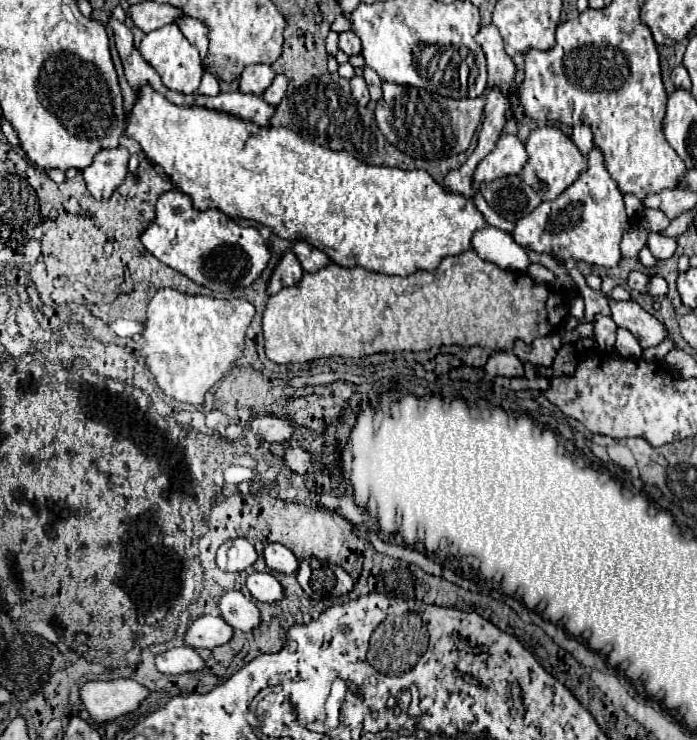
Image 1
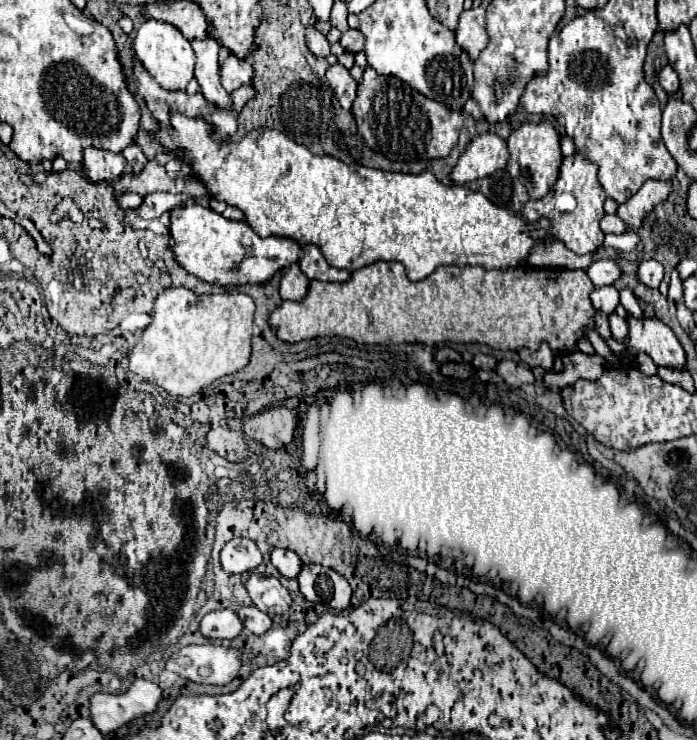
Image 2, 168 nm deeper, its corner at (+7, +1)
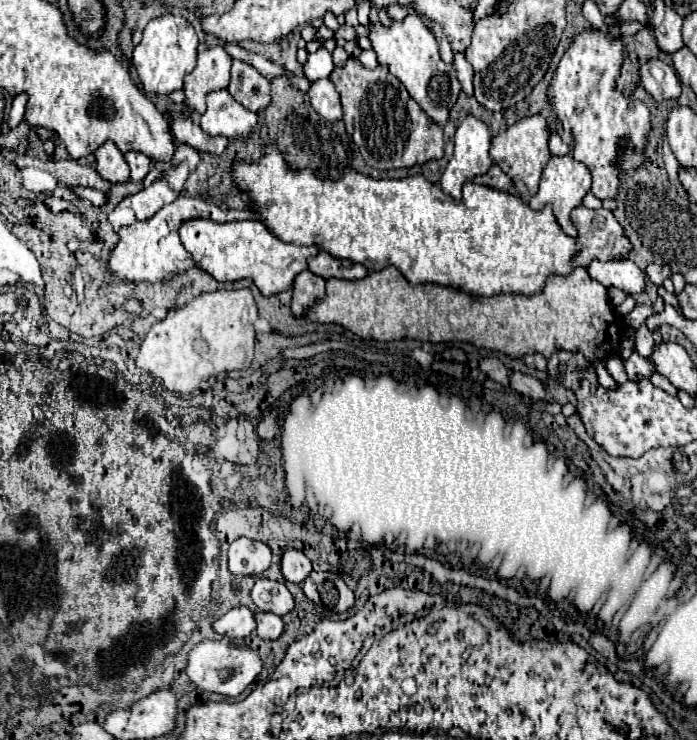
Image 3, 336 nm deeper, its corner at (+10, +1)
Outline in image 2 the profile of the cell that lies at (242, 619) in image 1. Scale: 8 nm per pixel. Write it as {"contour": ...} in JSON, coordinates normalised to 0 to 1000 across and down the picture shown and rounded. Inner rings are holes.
{"contour":[[[346,819],[340,827],[343,827],[343,835],[349,838],[352,849],[357,854],[363,854],[363,857],[380,857],[389,849],[389,843],[392,843],[389,832],[374,827],[366,819]]]}

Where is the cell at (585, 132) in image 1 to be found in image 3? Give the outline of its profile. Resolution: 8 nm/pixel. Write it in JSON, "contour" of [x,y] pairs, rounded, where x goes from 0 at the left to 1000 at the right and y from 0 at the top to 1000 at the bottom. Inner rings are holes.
{"contour":[[[792,181],[789,184],[789,205],[795,211],[806,211],[806,208],[818,208],[818,200],[806,192],[806,186],[801,181]]]}

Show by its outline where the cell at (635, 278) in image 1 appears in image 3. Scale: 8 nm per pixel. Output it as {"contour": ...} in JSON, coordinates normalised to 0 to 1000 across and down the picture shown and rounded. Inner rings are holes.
{"contour":[[[930,357],[927,362],[927,370],[933,376],[933,381],[938,381],[941,386],[947,386],[956,376],[961,376],[961,362],[958,359],[944,359],[944,357]]]}

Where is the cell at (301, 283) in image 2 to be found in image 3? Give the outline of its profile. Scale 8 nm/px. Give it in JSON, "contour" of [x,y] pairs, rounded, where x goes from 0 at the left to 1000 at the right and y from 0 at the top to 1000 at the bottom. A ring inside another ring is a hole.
{"contour":[[[436,365],[422,378],[416,416],[419,422],[425,422],[425,427],[430,427],[462,400],[465,400],[465,376],[448,370],[445,365]]]}

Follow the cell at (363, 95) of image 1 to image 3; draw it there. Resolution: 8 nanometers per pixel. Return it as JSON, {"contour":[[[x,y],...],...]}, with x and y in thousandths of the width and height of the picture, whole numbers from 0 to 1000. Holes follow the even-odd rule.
{"contour":[[[459,105],[448,111],[442,122],[445,138],[451,149],[471,165],[482,165],[491,159],[491,141],[488,141],[488,127],[482,124],[482,116],[476,114],[476,105]]]}

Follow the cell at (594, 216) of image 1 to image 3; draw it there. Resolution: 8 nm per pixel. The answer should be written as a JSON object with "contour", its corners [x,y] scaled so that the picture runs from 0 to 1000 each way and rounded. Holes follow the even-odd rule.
{"contour":[[[792,211],[789,219],[783,222],[780,232],[778,232],[772,262],[758,273],[758,278],[763,284],[778,284],[783,276],[792,276],[795,292],[798,292],[803,308],[809,311],[809,316],[826,322],[829,319],[829,308],[821,300],[821,284],[835,278],[835,270],[844,262],[846,251],[849,251],[849,235],[844,232],[844,227],[838,222],[826,219],[821,211]]]}

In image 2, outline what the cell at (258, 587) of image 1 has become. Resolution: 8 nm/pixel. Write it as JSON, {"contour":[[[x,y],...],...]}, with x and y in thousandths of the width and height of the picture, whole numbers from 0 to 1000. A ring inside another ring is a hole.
{"contour":[[[360,776],[360,781],[354,784],[354,800],[357,800],[363,816],[374,827],[383,827],[386,832],[415,827],[418,805],[415,805],[412,795],[392,778]]]}

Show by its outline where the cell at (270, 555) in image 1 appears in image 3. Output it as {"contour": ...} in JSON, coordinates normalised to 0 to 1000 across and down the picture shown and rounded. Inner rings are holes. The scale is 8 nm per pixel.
{"contour":[[[410,743],[405,749],[405,776],[413,786],[430,789],[445,773],[448,773],[448,762],[430,743]]]}

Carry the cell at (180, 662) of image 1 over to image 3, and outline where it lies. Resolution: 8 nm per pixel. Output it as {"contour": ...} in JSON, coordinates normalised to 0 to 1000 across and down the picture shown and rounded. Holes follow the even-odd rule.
{"contour":[[[327,862],[307,865],[307,868],[304,865],[287,868],[270,881],[270,897],[267,897],[267,911],[284,930],[298,935],[313,935],[330,943],[341,941],[359,922],[364,922],[373,905],[376,905],[373,886],[356,873],[350,876],[336,873]]]}

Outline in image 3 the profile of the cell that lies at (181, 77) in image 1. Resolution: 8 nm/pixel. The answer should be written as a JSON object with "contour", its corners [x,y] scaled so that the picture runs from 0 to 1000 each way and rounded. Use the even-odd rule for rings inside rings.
{"contour":[[[235,19],[215,27],[207,38],[204,57],[192,62],[189,73],[189,84],[207,122],[224,127],[244,127],[250,122],[261,122],[264,103],[275,97],[281,89],[281,65],[284,65],[284,49],[278,38],[267,30],[267,24]]]}

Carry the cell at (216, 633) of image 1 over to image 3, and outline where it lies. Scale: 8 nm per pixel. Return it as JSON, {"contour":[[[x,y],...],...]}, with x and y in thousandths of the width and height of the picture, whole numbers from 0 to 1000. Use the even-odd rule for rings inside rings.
{"contour":[[[344,819],[344,822],[333,822],[330,827],[324,827],[319,835],[313,835],[304,843],[307,854],[313,854],[316,859],[327,859],[327,862],[353,862],[364,849],[364,830]]]}

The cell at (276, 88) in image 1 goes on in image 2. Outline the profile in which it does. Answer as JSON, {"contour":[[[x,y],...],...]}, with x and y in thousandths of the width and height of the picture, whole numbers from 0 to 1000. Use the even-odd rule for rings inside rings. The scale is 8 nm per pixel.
{"contour":[[[343,116],[340,122],[334,122],[334,124],[331,124],[334,149],[337,149],[337,151],[346,151],[349,141],[352,141],[354,135],[360,135],[363,130],[366,130],[366,124],[363,124],[363,119],[360,119],[360,116]]]}

